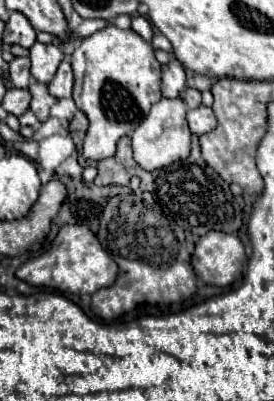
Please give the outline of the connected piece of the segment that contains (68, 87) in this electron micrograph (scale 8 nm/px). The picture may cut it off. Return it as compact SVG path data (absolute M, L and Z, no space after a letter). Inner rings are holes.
M63 59L53 81L49 83L49 93L53 97L71 97L71 91L73 91L73 69L71 63Z

